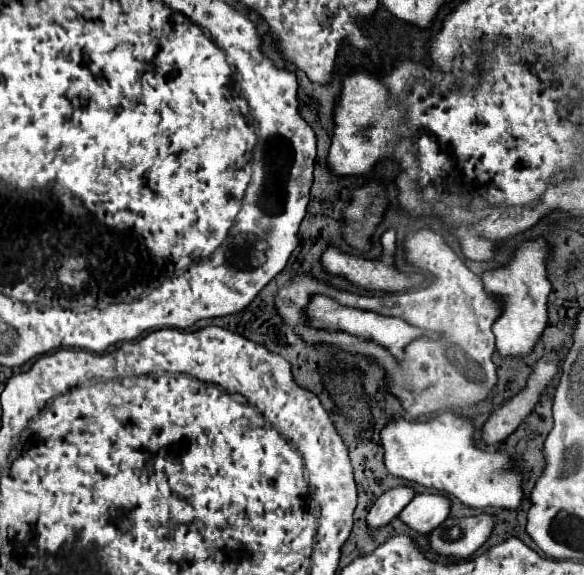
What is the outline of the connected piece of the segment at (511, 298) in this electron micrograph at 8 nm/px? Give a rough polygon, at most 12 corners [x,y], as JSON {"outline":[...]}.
{"outline":[[522,243],[482,275],[502,305],[500,355],[530,353],[548,321],[548,247]]}

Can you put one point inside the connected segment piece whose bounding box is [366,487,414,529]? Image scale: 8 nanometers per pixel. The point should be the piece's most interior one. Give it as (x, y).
(387, 506)

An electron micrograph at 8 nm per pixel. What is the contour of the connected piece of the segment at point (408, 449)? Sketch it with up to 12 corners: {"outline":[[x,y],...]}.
{"outline":[[394,415],[394,477],[474,509],[522,505],[522,469],[468,415]]}

